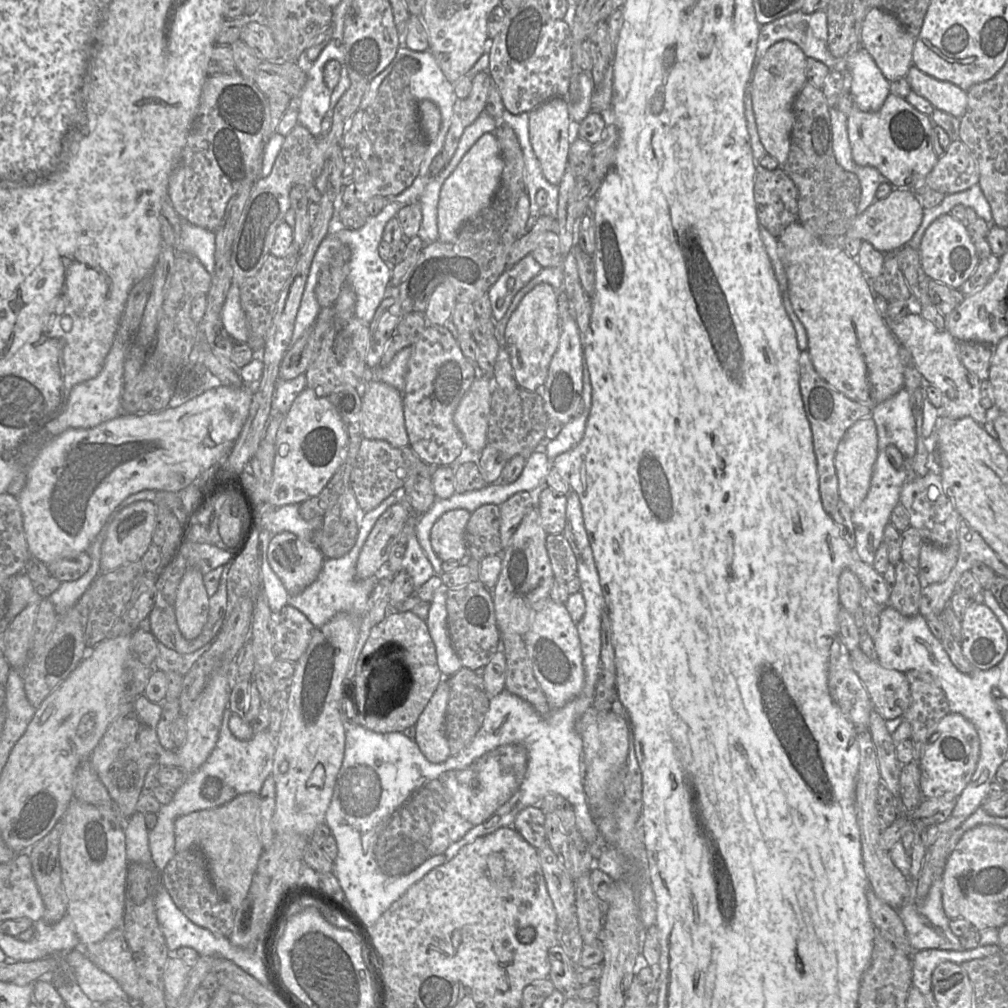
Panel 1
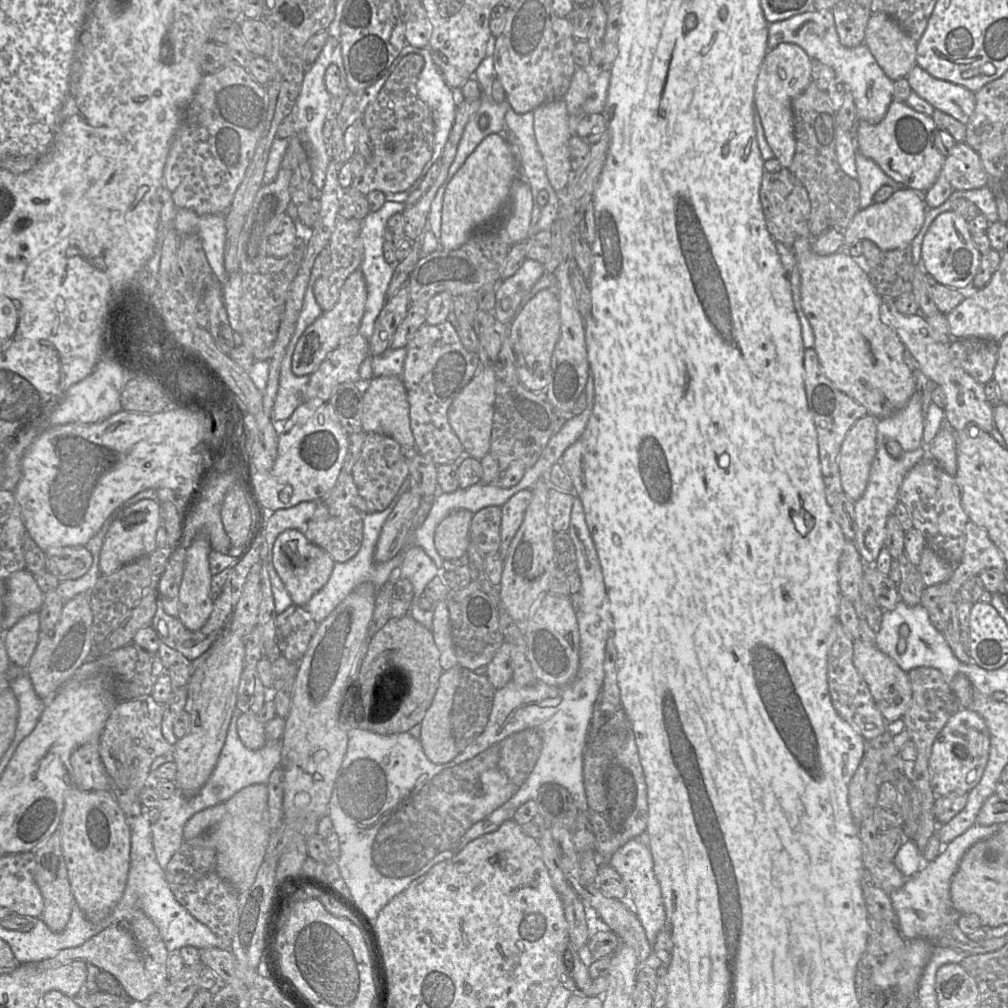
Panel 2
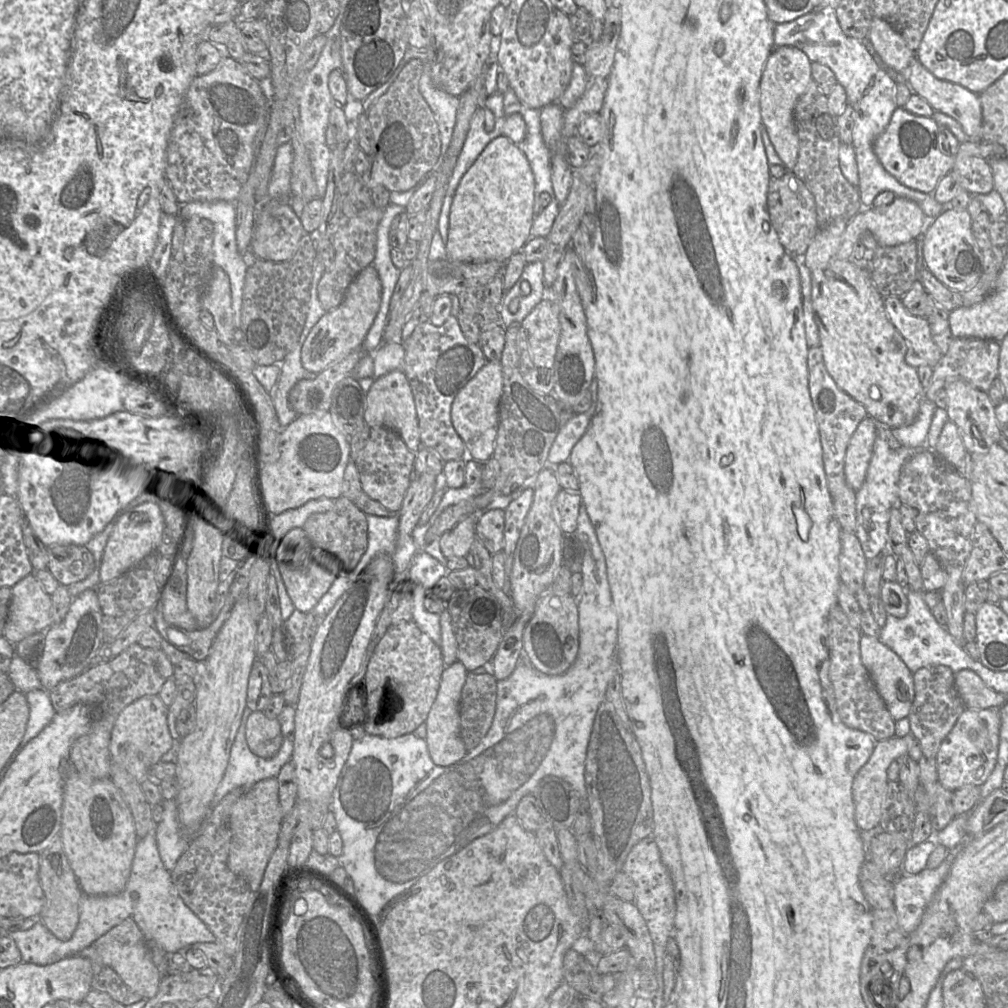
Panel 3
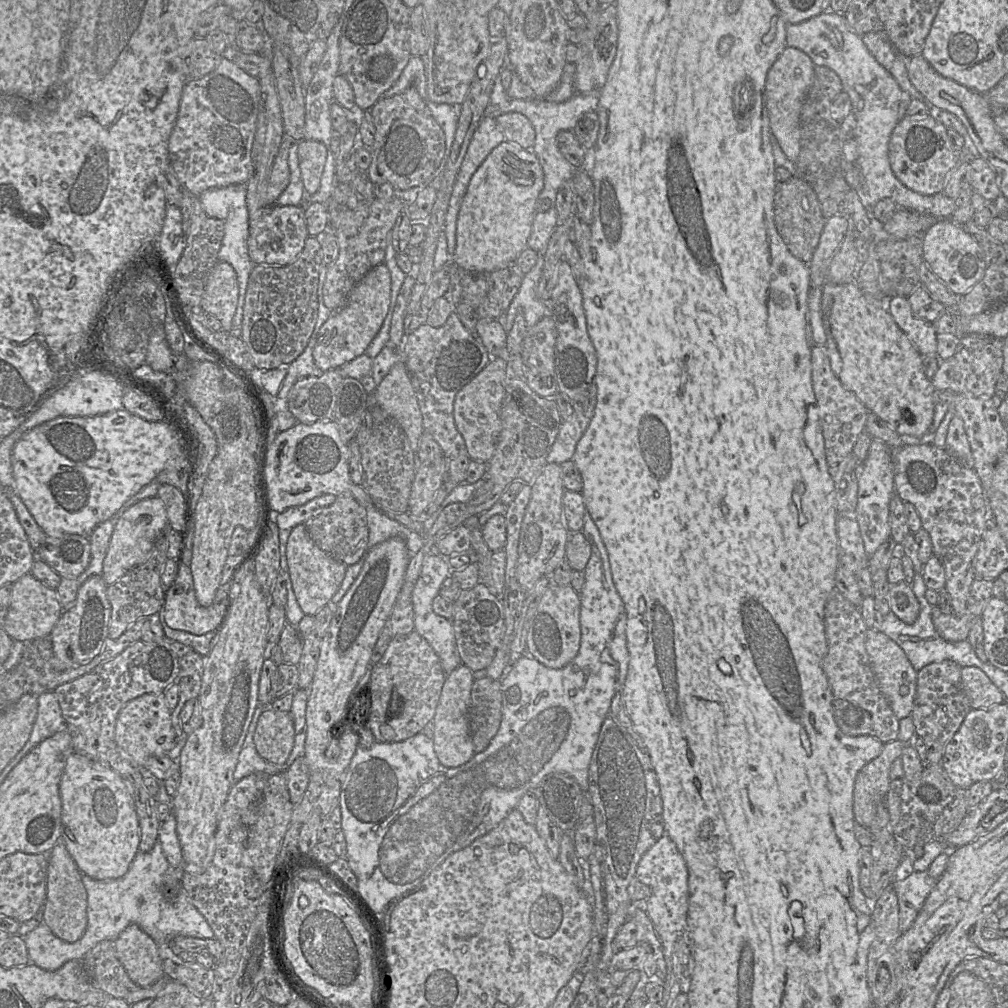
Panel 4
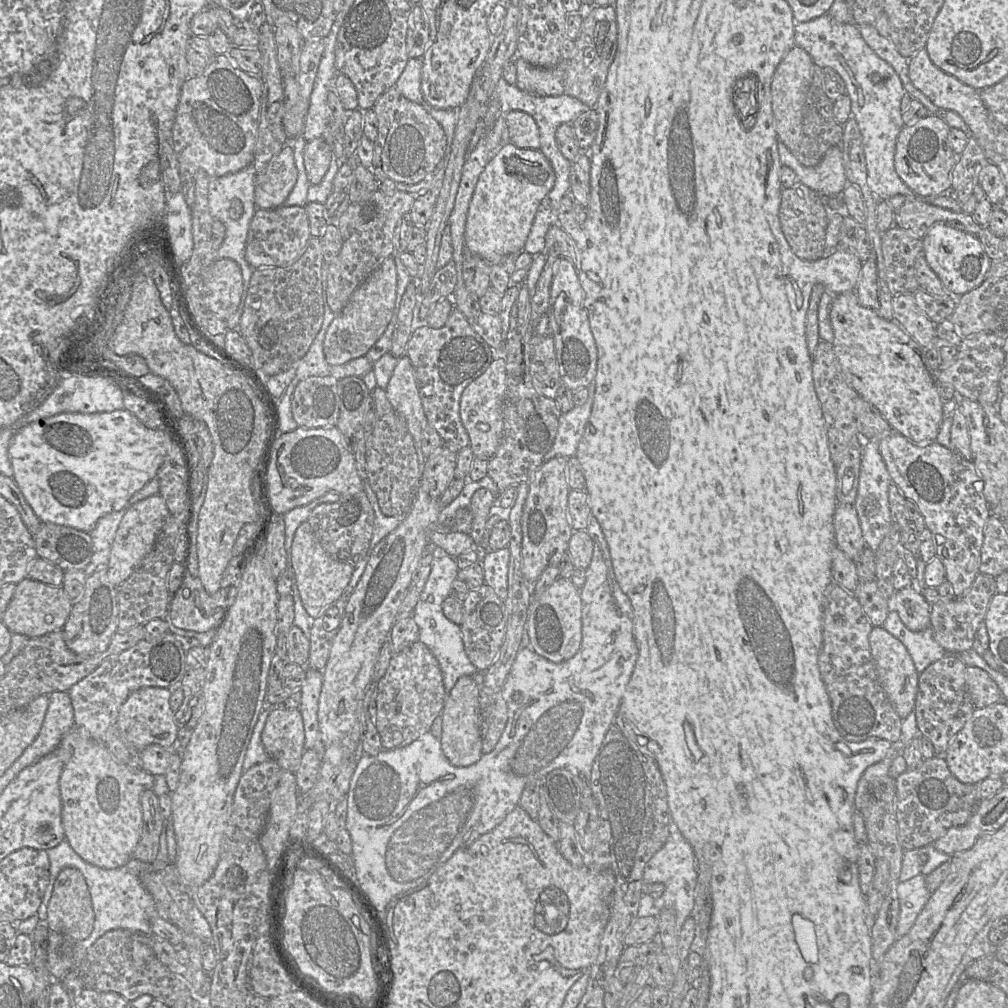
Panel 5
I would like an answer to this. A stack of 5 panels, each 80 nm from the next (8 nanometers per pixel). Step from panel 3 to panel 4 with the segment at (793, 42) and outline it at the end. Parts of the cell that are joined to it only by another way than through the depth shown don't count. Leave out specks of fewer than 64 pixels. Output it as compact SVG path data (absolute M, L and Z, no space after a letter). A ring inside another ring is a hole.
M824 11L804 22L789 24L786 44L806 53L815 66L832 69L841 79L843 90L849 95L856 120L858 159L857 165L849 163L842 153L842 172L849 186L858 192L865 208L872 210L878 201L889 198L898 208L930 214L938 219L949 218L957 209L953 199L943 193L923 195L914 192L894 175L889 162L889 141L900 121L899 99L902 89L870 53L862 36L850 27L843 13Z

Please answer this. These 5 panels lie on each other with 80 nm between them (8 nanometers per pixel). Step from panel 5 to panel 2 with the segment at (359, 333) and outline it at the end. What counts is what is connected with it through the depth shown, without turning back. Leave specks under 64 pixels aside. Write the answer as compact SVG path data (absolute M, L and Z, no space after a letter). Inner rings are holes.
M360 270L353 272L345 281L340 290L339 300L335 306L317 318L296 343L292 355L292 372L297 376L311 375L315 372L326 356L344 343L350 337L359 333L361 320L367 300L367 286L363 273Z

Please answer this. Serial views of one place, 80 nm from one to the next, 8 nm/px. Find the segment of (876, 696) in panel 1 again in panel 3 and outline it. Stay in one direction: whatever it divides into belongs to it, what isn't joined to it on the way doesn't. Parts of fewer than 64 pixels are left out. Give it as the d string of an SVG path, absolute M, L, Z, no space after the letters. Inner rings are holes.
M862 634L860 655L863 665L869 672L879 695L894 721L908 717L915 697L913 673L902 659L877 637Z

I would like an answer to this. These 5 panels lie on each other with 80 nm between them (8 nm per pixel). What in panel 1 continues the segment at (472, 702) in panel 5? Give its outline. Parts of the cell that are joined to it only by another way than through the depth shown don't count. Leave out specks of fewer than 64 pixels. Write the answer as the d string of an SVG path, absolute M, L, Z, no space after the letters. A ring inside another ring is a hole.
M442 677L415 724L415 741L423 755L432 763L442 763L451 756L445 735L445 715L450 692L448 678Z

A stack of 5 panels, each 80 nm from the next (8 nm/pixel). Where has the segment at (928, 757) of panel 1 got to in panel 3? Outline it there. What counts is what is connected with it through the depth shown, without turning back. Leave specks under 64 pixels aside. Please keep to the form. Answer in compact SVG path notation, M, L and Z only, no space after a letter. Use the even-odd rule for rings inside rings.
M999 708L965 709L963 711L950 733L941 743L937 754L937 781L945 789L954 792L964 786L982 786L986 782L997 762L1000 724Z

